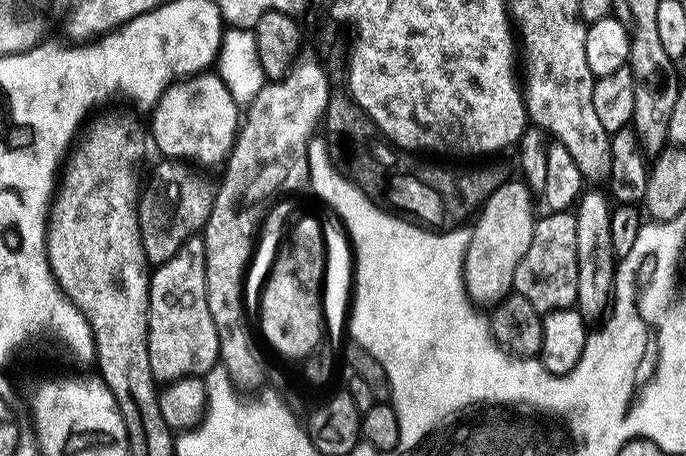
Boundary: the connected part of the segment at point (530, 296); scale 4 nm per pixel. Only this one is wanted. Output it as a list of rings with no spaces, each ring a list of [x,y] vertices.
[[[568,212],[544,214],[534,226],[534,238],[530,238],[530,250],[522,254],[522,262],[514,270],[512,286],[515,295],[526,298],[530,306],[541,314],[570,308],[577,303],[578,258],[576,257],[575,230]]]

